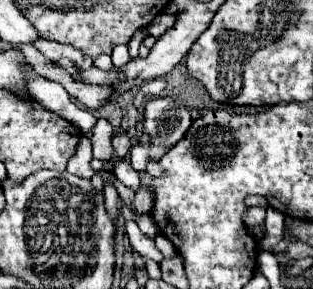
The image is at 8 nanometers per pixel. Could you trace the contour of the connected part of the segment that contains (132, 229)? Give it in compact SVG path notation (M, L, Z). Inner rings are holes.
M127 221L127 223L125 223L125 231L127 231L127 235L129 235L129 241L131 241L133 249L135 249L139 255L149 257L149 259L153 259L153 261L163 261L163 259L165 259L163 253L155 247L155 241L149 239L149 237L145 237L145 235L139 231L139 227L137 227L135 221Z

